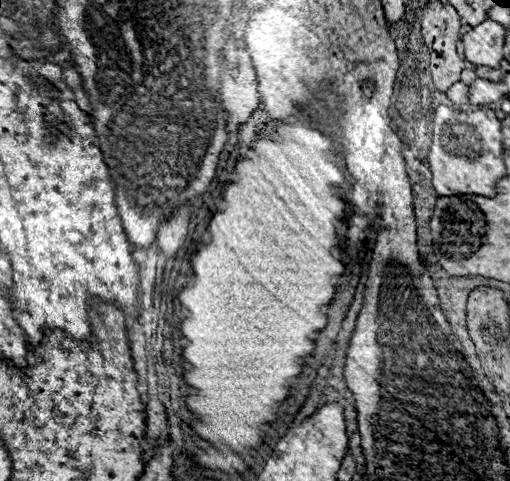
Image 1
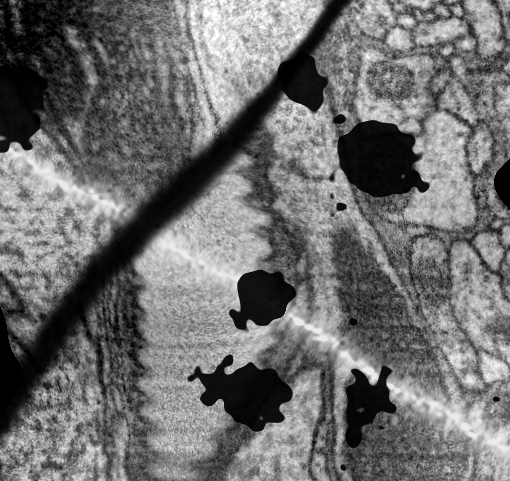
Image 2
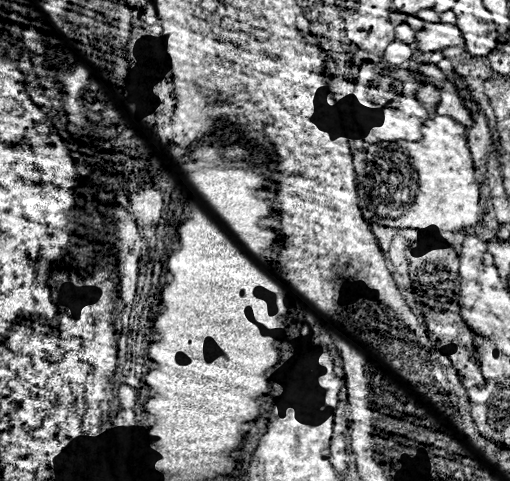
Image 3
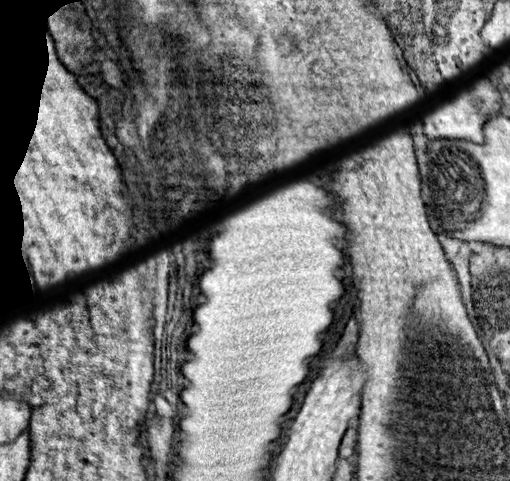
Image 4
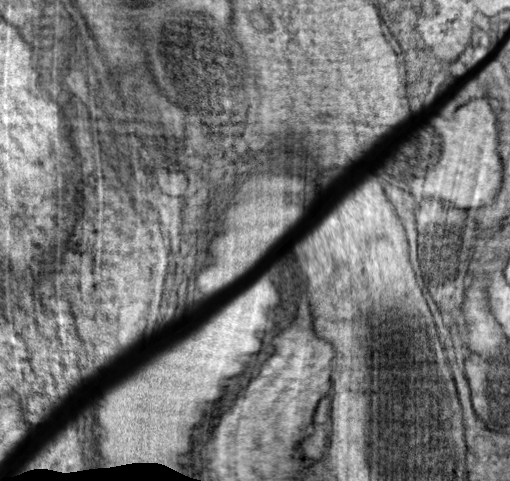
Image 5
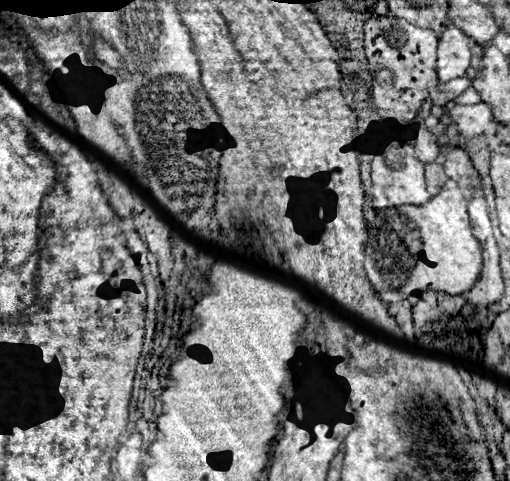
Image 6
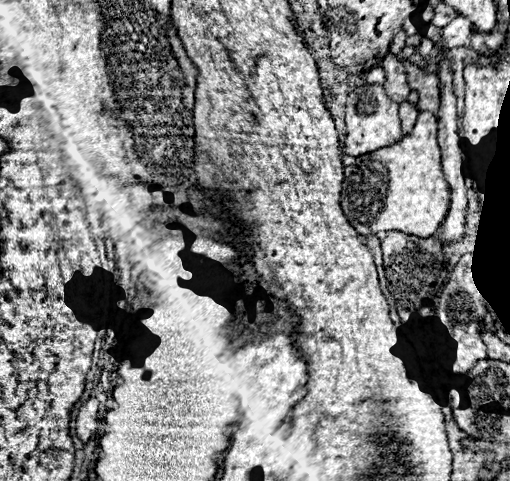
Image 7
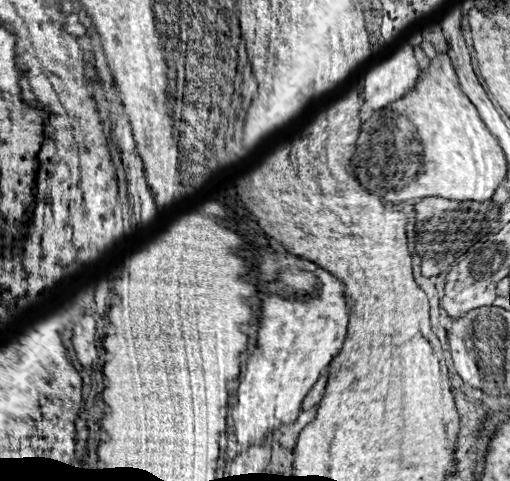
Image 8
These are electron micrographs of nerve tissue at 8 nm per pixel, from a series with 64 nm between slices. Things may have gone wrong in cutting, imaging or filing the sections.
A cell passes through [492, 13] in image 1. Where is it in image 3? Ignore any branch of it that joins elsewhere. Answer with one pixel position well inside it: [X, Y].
[445, 1]

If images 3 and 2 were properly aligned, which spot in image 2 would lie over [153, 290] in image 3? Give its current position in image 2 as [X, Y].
[124, 289]

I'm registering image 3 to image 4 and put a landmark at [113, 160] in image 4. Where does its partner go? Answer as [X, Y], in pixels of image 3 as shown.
[41, 116]

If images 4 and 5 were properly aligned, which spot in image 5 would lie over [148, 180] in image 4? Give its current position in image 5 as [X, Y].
[98, 125]

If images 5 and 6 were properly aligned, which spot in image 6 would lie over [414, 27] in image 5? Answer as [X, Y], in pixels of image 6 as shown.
[370, 89]

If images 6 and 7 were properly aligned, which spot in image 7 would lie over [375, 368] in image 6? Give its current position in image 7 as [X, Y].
[319, 329]

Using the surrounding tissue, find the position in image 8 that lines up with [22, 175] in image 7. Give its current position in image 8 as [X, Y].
[68, 149]

